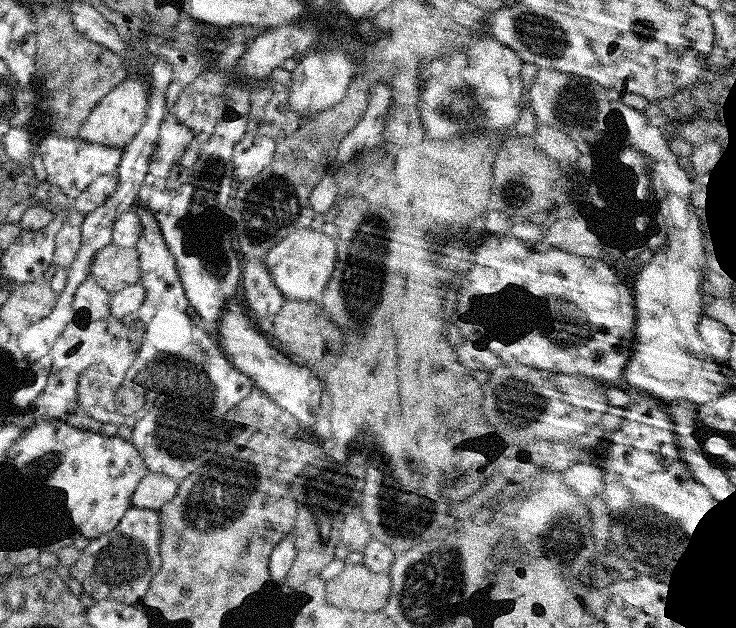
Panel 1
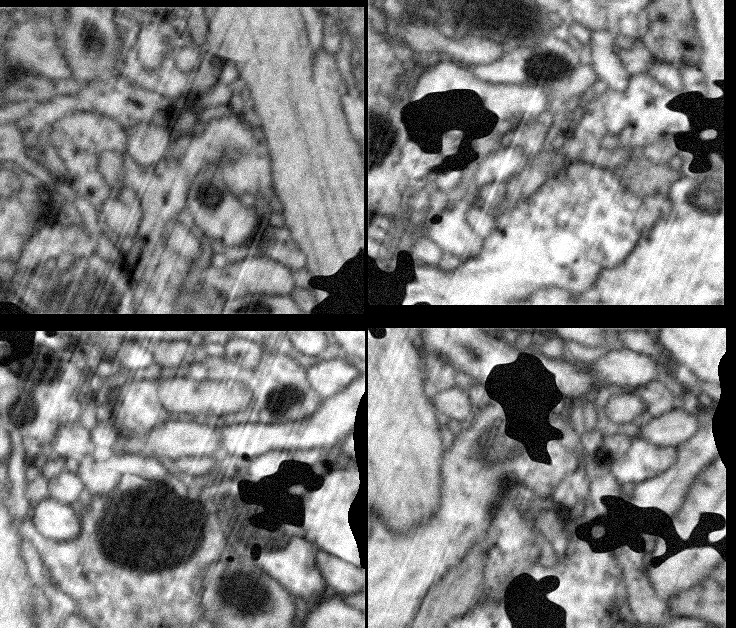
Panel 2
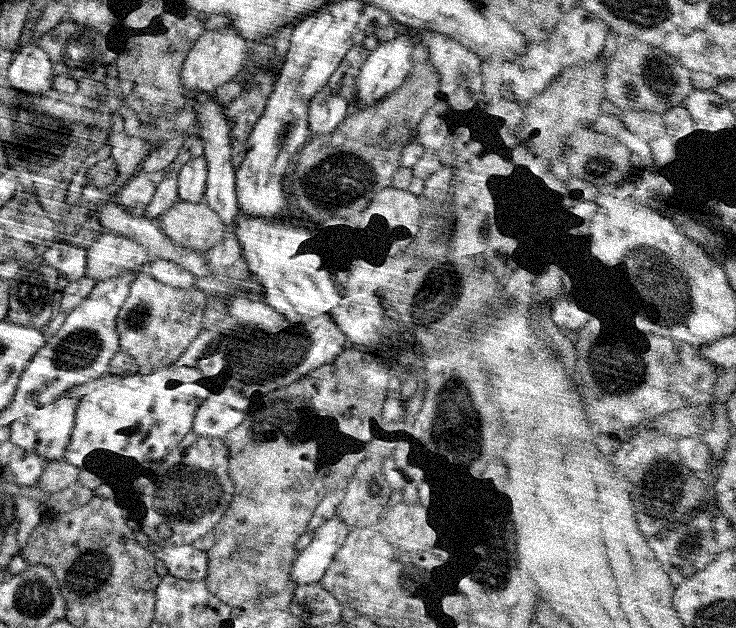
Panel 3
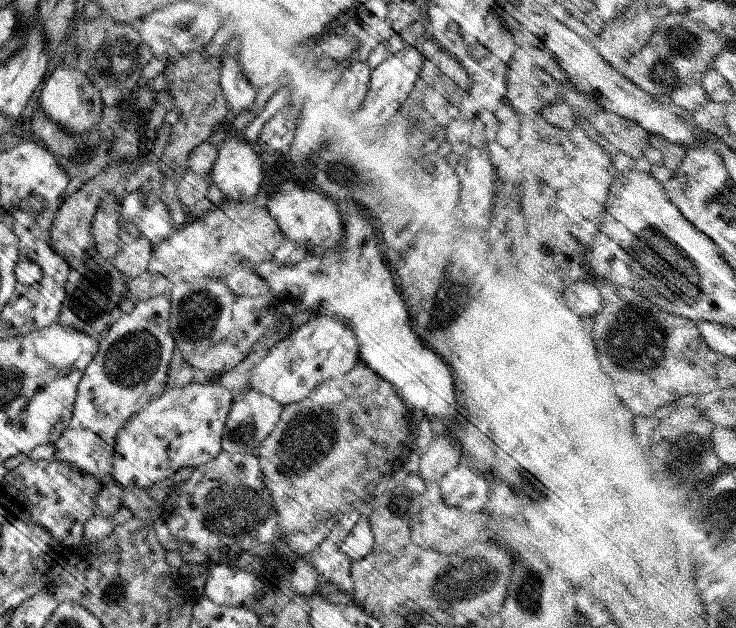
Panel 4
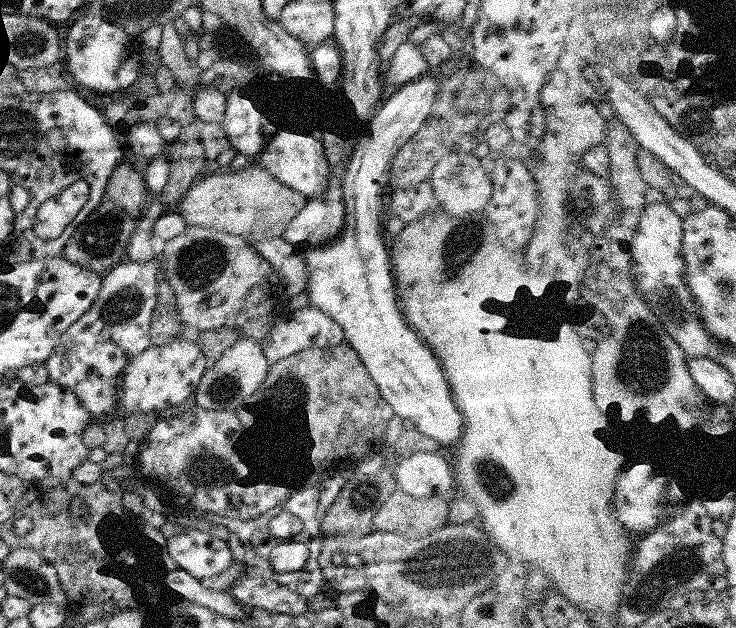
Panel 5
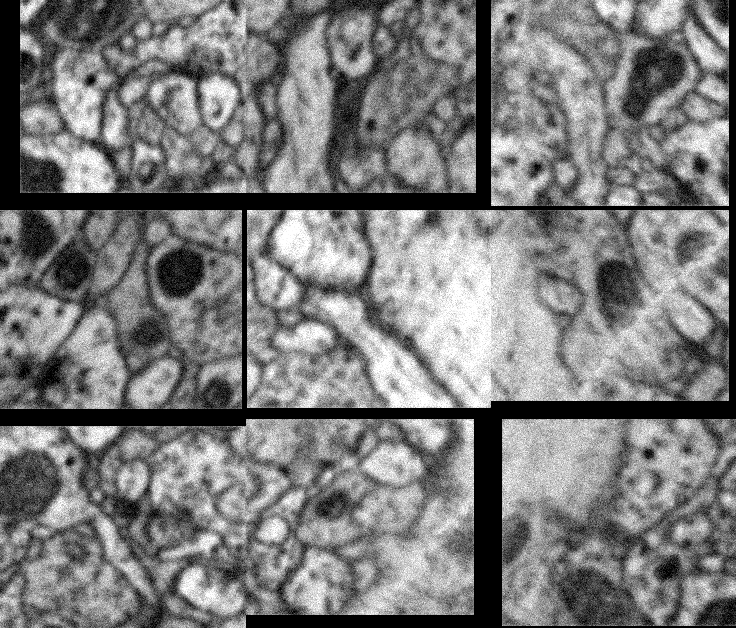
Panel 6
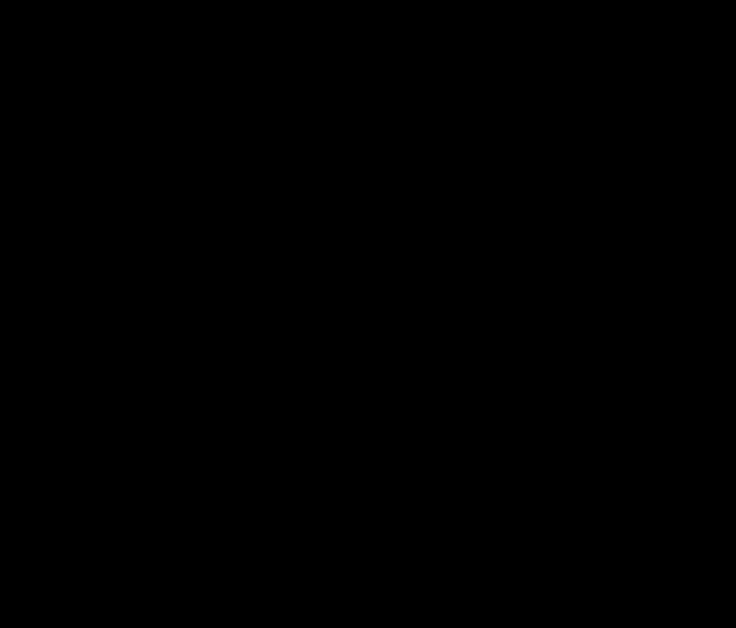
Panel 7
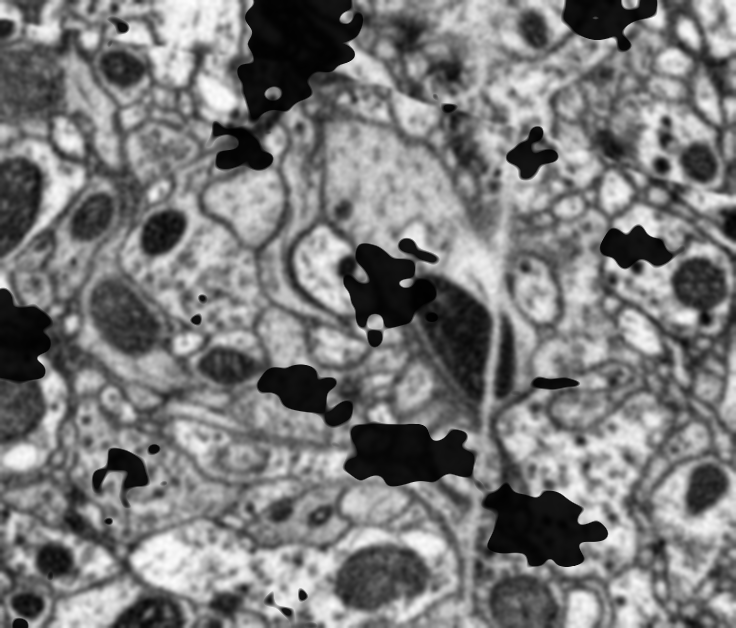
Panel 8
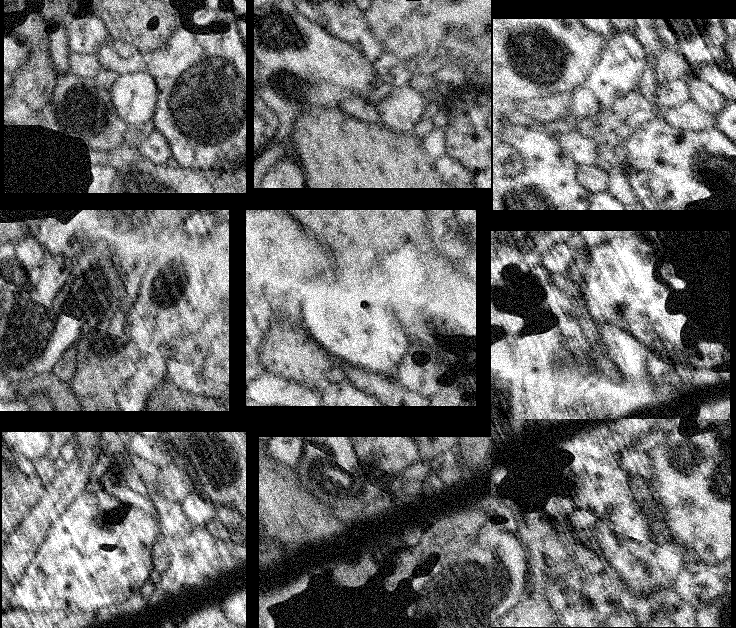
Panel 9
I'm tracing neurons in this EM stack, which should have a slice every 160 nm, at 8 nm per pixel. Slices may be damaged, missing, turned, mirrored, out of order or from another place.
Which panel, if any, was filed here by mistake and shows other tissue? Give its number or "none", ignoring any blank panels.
2

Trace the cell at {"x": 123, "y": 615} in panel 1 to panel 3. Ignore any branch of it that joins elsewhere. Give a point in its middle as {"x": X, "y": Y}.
{"x": 186, "y": 562}

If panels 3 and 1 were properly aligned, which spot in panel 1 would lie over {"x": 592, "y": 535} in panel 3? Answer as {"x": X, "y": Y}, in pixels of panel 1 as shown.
{"x": 539, "y": 585}

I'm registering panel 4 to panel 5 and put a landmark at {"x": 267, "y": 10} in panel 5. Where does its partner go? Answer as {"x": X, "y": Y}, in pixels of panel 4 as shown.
{"x": 228, "y": 48}

